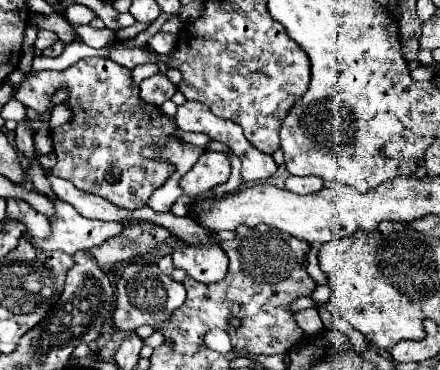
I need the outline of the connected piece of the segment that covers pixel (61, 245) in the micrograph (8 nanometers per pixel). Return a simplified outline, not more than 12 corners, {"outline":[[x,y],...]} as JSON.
{"outline":[[54,201],[52,235],[34,241],[46,251],[98,247],[112,237],[110,223],[86,219],[70,203]]}

